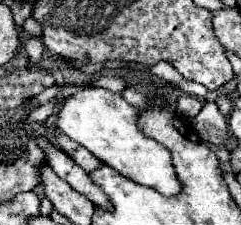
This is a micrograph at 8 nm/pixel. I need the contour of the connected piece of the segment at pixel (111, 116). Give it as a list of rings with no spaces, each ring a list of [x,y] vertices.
[[[85,87],[63,101],[57,111],[55,127],[67,137],[71,137],[75,143],[89,149],[99,161],[111,165],[133,181],[147,187],[155,187],[167,197],[177,195],[181,191],[181,185],[173,171],[171,153],[139,131],[137,115],[139,109],[129,105],[119,93],[111,93],[109,89],[101,87]]]

